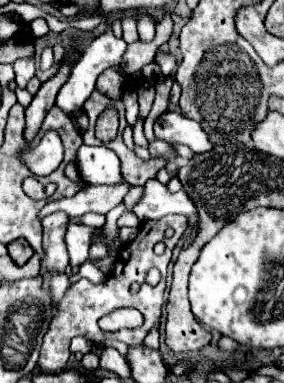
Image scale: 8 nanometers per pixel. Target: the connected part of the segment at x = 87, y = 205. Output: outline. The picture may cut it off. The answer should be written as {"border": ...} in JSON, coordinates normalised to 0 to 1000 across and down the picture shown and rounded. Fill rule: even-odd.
{"border":[[[430,478],[430,483],[303,483],[261,514],[176,525],[141,551],[141,567],[162,567],[190,551],[225,551],[246,567],[289,567],[296,556],[317,556],[317,551],[373,561],[387,546],[401,546],[415,530],[430,530],[451,493],[458,493],[451,478]]]}

